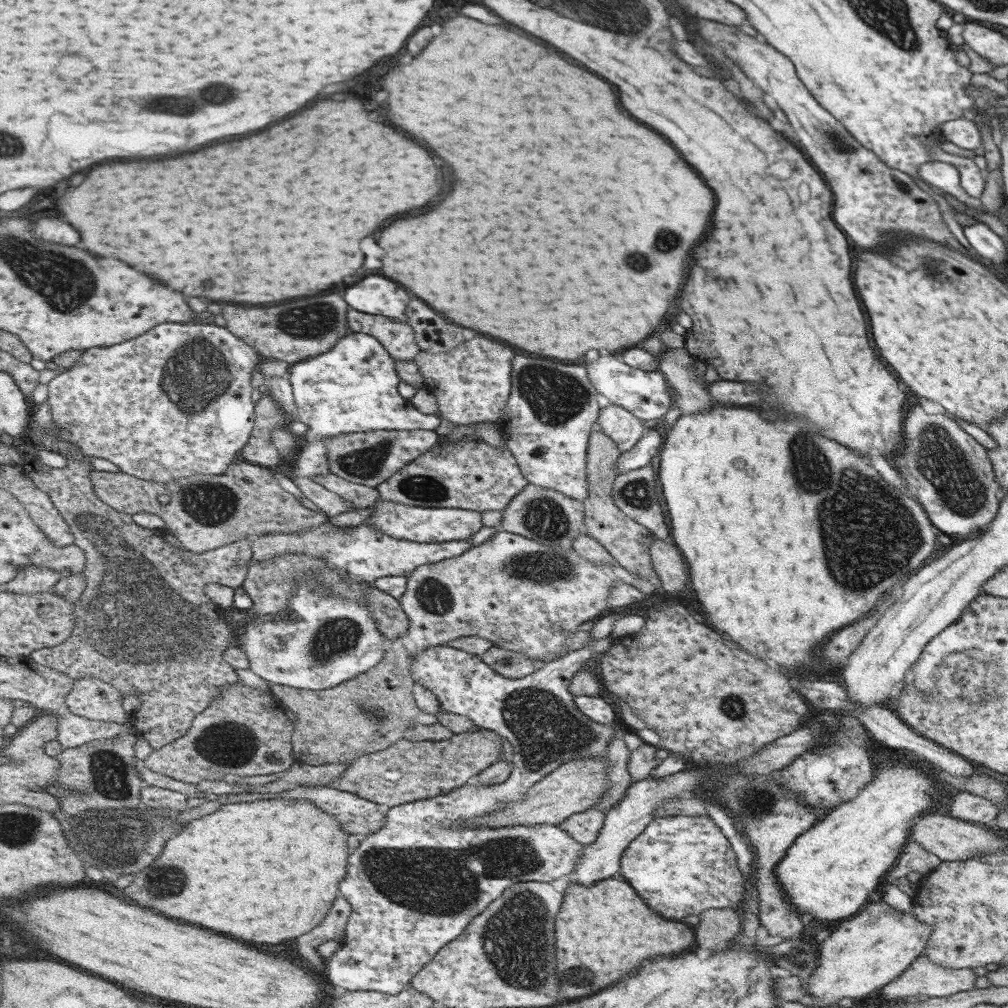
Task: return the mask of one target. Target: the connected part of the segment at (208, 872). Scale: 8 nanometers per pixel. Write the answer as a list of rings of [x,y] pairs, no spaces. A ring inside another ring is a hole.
[[[280,797],[226,803],[215,812],[191,821],[170,839],[166,844],[167,850],[163,850],[161,864],[155,862],[149,872],[141,872],[135,884],[125,892],[133,900],[145,906],[149,904],[173,918],[181,918],[191,924],[201,922],[207,924],[203,928],[213,928],[243,940],[281,944],[289,938],[311,932],[329,914],[337,898],[339,884],[347,876],[351,854],[347,834],[350,831],[348,825],[307,799]]]

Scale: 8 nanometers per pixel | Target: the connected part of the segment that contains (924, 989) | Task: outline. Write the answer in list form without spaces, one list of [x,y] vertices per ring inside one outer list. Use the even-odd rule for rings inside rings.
[[[923,955],[919,958],[914,958],[909,968],[891,981],[889,985],[882,986],[880,991],[883,994],[883,998],[888,1001],[913,999],[919,994],[928,997],[946,997],[973,988],[973,982],[975,982],[975,974],[971,972],[971,968],[943,968],[931,963],[931,960]]]

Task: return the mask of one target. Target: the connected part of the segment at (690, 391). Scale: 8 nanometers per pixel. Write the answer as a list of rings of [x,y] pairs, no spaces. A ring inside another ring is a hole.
[[[687,345],[665,350],[656,361],[656,370],[665,377],[674,393],[673,402],[679,407],[681,415],[705,410],[712,402],[706,385],[699,378],[694,378],[687,368],[693,361]]]

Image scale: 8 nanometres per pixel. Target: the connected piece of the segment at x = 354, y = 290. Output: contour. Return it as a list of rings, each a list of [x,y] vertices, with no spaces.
[[[365,276],[361,282],[345,292],[350,306],[369,314],[380,314],[390,320],[406,322],[405,302],[409,302],[405,290],[381,276]]]

